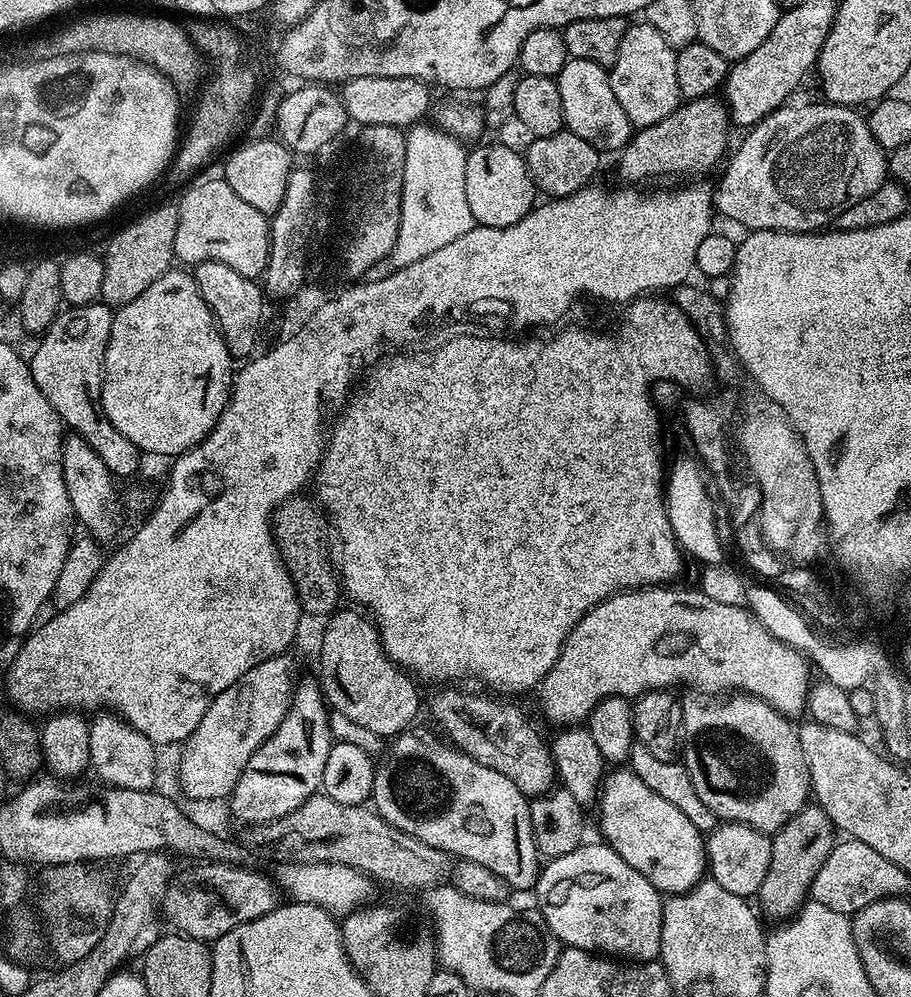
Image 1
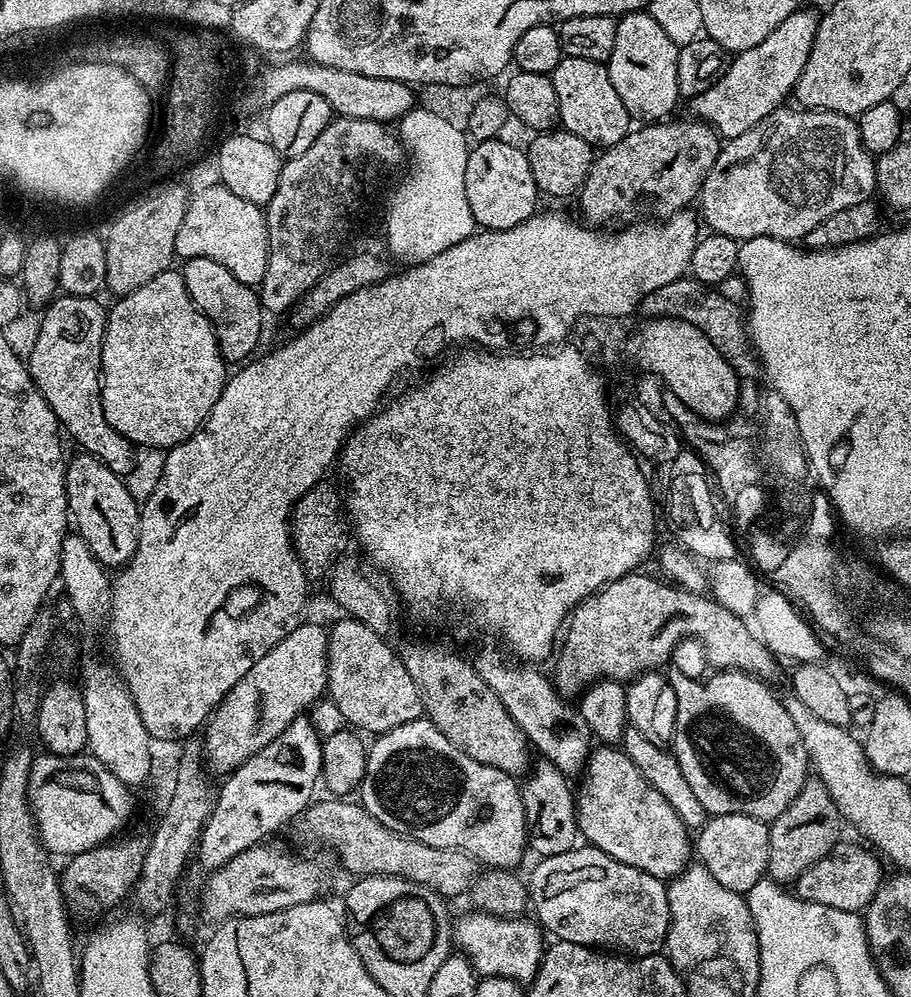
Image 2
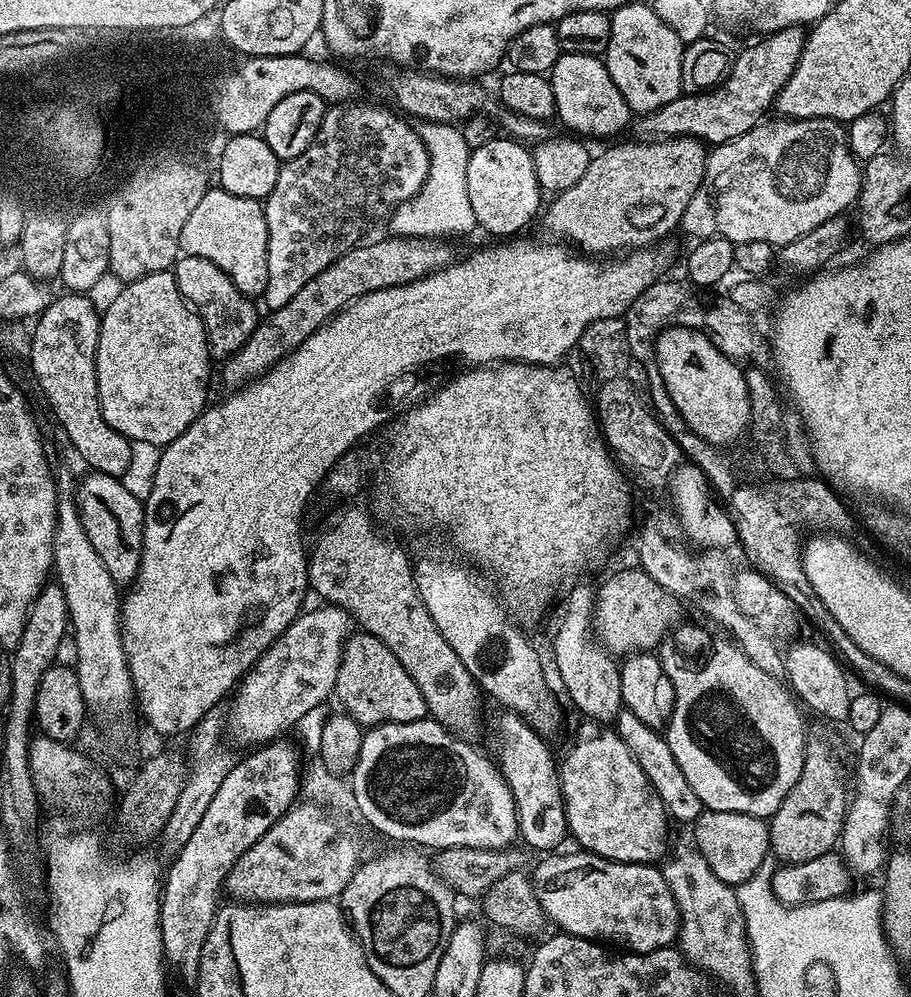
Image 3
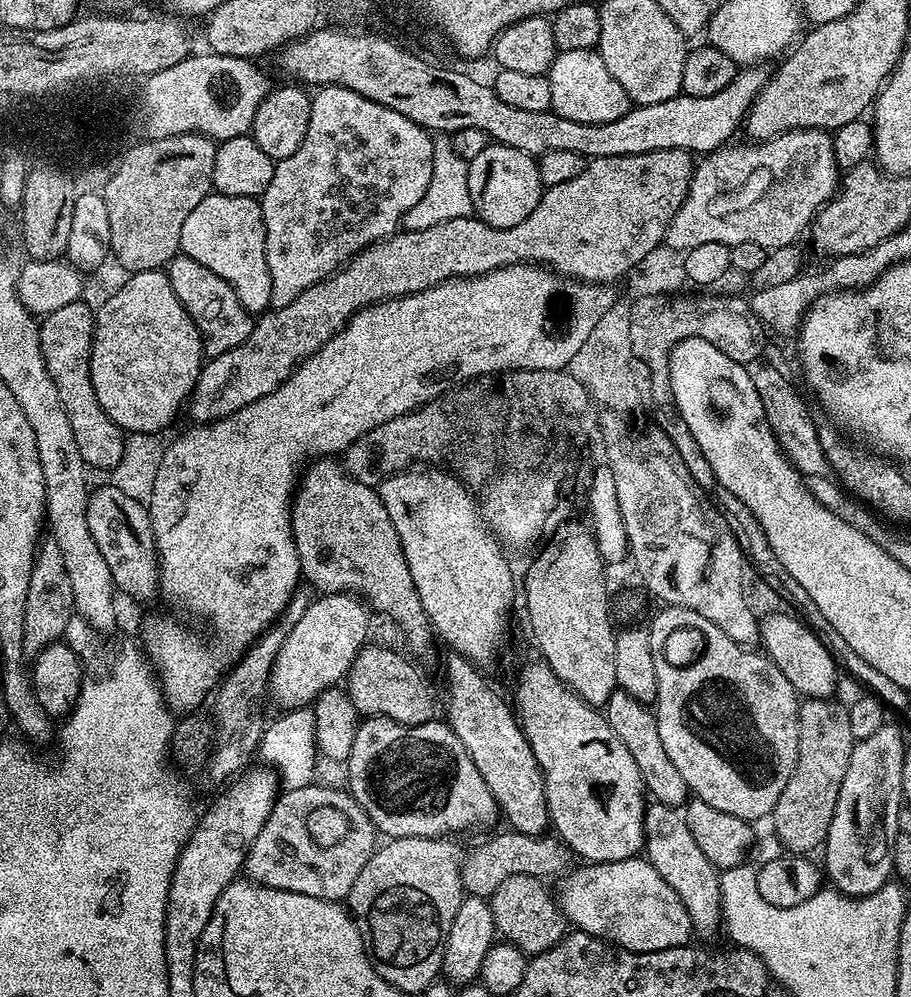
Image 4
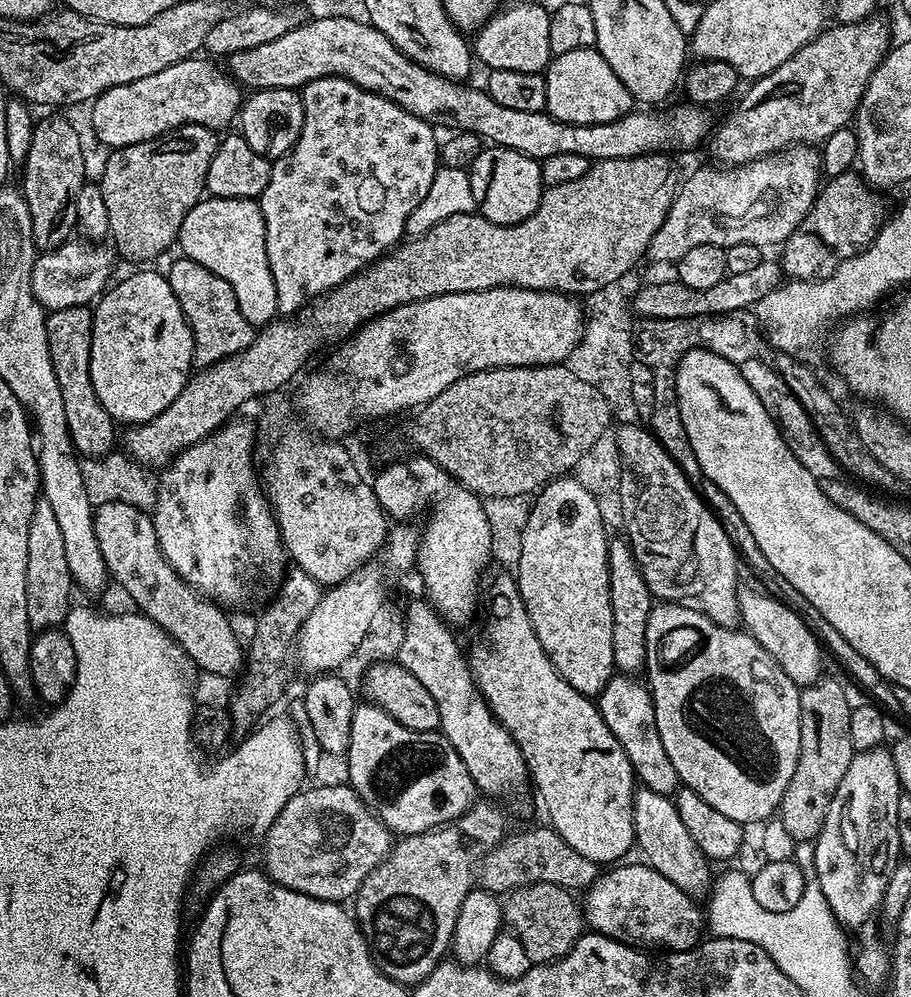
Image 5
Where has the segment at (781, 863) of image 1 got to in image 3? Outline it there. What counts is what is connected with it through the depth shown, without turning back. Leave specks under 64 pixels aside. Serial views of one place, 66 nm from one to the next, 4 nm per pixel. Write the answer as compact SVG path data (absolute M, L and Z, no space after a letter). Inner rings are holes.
M809 739L804 746L802 774L798 782L794 782L790 794L782 798L782 806L778 806L768 824L771 855L785 864L801 864L833 851L844 824L845 807L844 780L840 777L840 764L831 746L824 740Z

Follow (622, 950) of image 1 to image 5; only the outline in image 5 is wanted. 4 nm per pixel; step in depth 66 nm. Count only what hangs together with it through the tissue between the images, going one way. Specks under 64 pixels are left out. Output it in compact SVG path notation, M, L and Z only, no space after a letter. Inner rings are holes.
M646 862L628 863L609 867L605 871L608 873L597 875L591 888L587 889L588 901L585 899L582 904L587 927L611 940L644 950L685 952L696 947L706 928L706 916L701 905L699 908L693 897L678 890L670 878L662 878L662 874Z

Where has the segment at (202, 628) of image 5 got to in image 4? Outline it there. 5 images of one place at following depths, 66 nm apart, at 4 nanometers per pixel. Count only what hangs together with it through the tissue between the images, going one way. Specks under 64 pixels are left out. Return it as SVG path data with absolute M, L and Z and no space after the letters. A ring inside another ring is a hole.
M107 484L98 490L93 489L89 493L87 502L86 518L89 523L90 534L93 535L94 542L97 543L98 550L101 551L102 558L106 561L106 566L110 567L110 576L112 583L115 585L117 593L129 596L132 600L152 600L161 591L160 586L160 561L158 559L158 553L156 551L156 534L152 530L152 523L148 517L148 509L141 501L130 498L130 495L122 493L122 491L113 484Z

